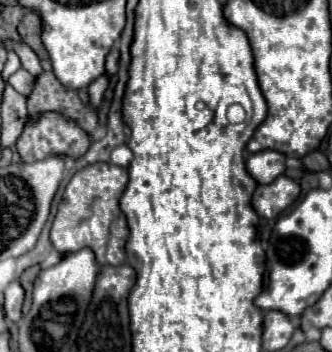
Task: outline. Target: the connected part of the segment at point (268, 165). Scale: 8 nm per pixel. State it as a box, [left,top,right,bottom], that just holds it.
[247,151,285,183]

